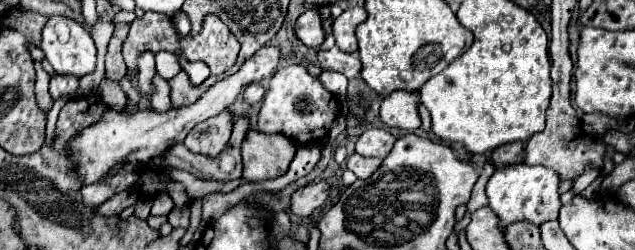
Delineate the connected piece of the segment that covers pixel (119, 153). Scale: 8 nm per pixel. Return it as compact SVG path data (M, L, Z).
M265 44L251 58L247 58L235 74L225 76L223 80L215 82L191 106L185 106L179 110L167 110L167 112L145 108L133 114L105 110L103 116L97 120L97 124L87 126L85 130L81 130L81 138L73 138L73 142L69 142L69 154L77 158L77 170L81 170L81 184L87 186L87 184L101 180L107 174L107 170L121 160L139 164L139 162L149 162L149 158L153 156L161 156L173 142L183 142L183 138L195 124L205 122L211 116L217 116L223 110L227 110L245 86L271 78L275 70L279 68L279 64L281 64L281 50L273 44Z

